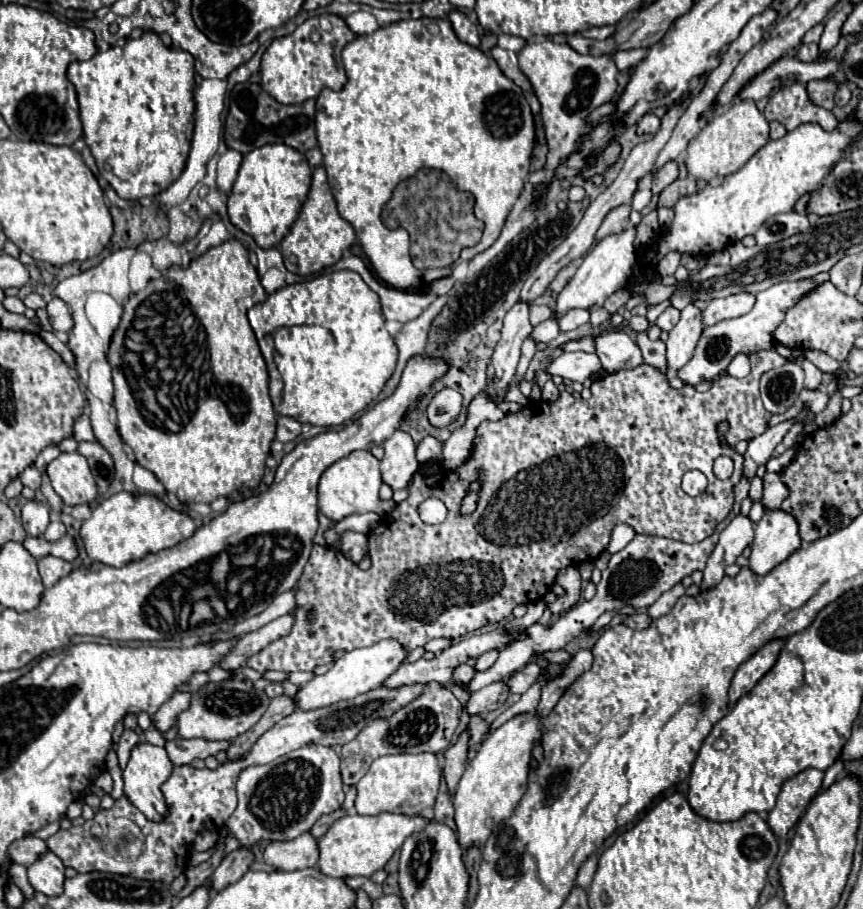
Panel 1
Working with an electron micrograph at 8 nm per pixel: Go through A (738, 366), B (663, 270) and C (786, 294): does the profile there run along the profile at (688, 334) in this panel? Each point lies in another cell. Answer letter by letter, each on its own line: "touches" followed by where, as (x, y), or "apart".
A: apart
B: apart
C: touches (693, 352)

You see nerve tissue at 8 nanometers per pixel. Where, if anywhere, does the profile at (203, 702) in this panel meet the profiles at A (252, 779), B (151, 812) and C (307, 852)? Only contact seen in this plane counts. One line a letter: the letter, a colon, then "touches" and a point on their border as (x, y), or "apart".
A: apart
B: apart
C: apart

